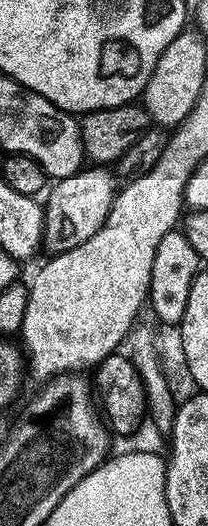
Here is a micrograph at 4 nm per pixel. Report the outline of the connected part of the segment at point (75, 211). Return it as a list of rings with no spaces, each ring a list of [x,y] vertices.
[[[92,165],[90,168],[84,168],[73,176],[69,176],[68,178],[60,178],[58,181],[54,183],[55,186],[51,190],[51,195],[48,196],[47,202],[45,198],[45,209],[43,212],[43,236],[41,239],[41,246],[44,251],[48,250],[46,253],[48,255],[54,256],[56,254],[60,254],[61,252],[69,252],[73,248],[77,248],[77,244],[85,244],[85,240],[89,240],[89,236],[93,236],[93,232],[97,232],[103,225],[105,224],[105,220],[109,216],[109,212],[111,211],[111,205],[113,204],[113,200],[115,199],[115,195],[117,193],[117,185],[115,186],[116,179],[113,177],[111,179],[110,169],[104,168],[102,165]]]

